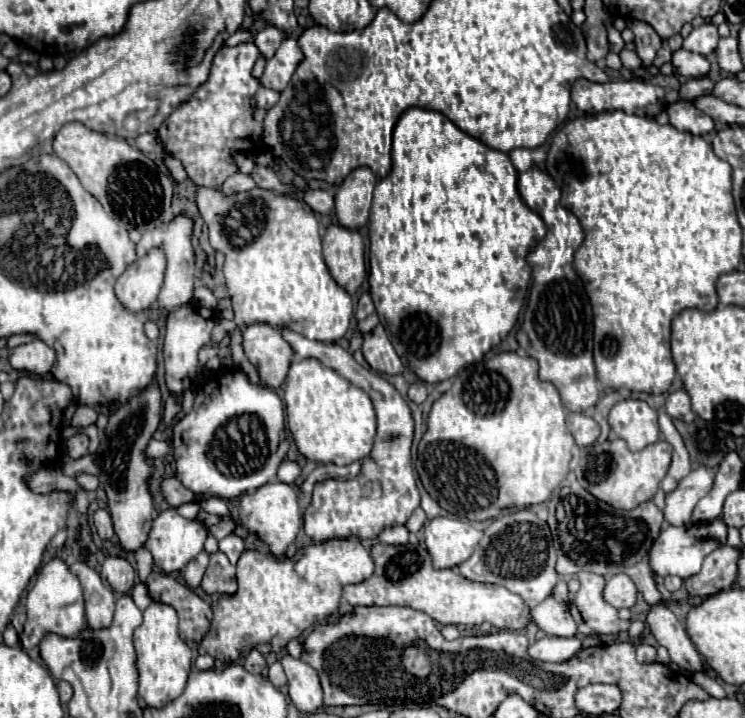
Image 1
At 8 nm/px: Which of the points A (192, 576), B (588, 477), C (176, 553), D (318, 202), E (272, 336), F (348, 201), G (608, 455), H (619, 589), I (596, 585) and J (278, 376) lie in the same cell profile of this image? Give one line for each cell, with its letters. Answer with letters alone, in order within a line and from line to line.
A
B G
C
D
E J
F
H
I

